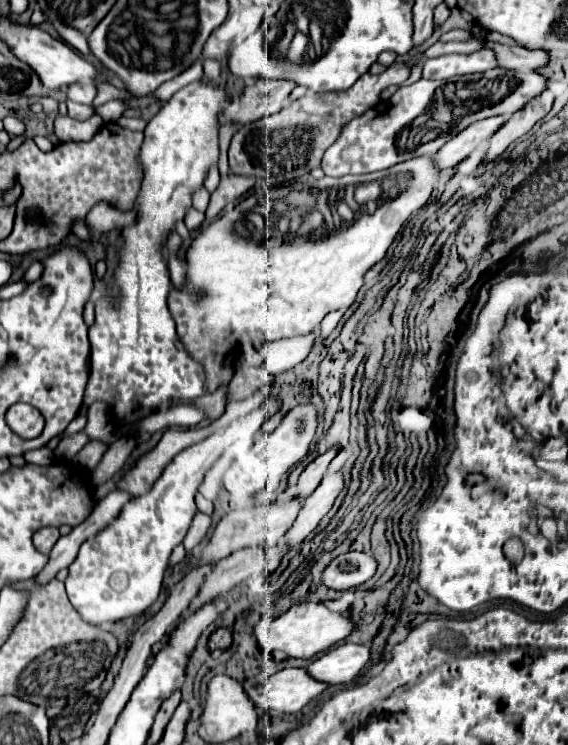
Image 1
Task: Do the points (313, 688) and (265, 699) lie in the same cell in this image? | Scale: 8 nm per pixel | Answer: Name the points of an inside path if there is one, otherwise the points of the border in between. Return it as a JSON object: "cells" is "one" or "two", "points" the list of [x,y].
{"cells":"one","points":[[288,696]]}

